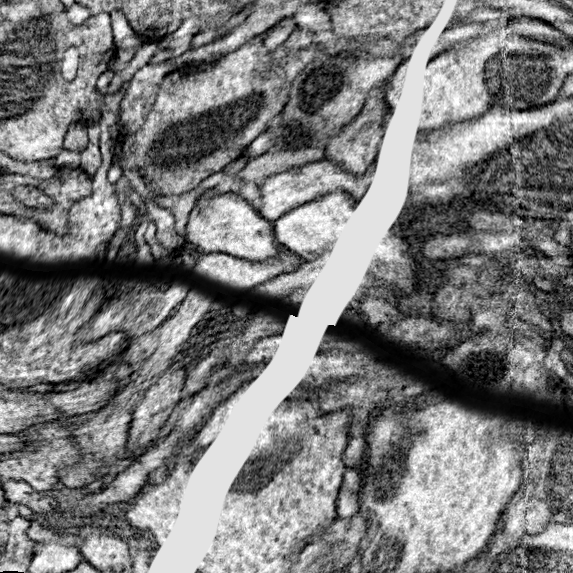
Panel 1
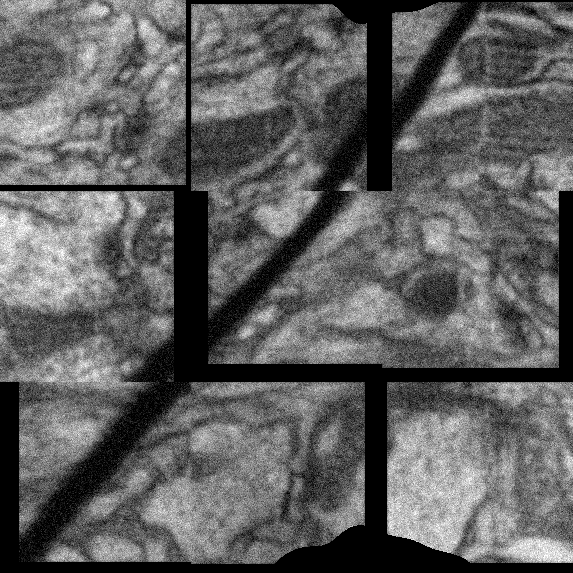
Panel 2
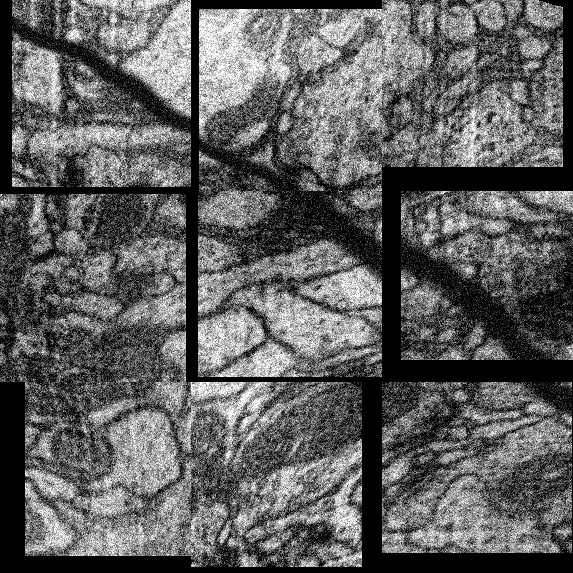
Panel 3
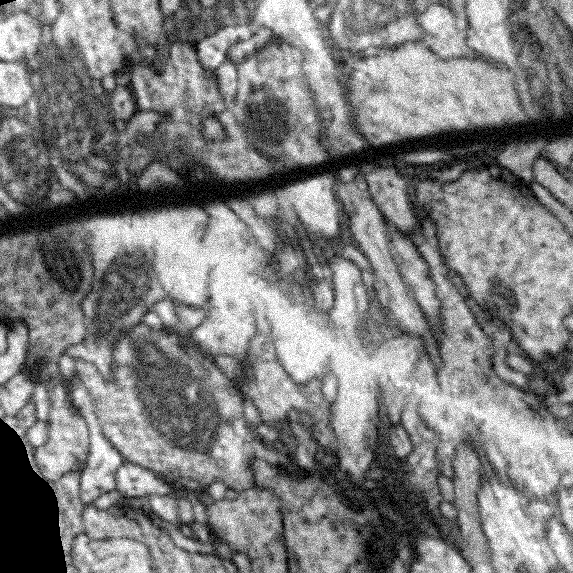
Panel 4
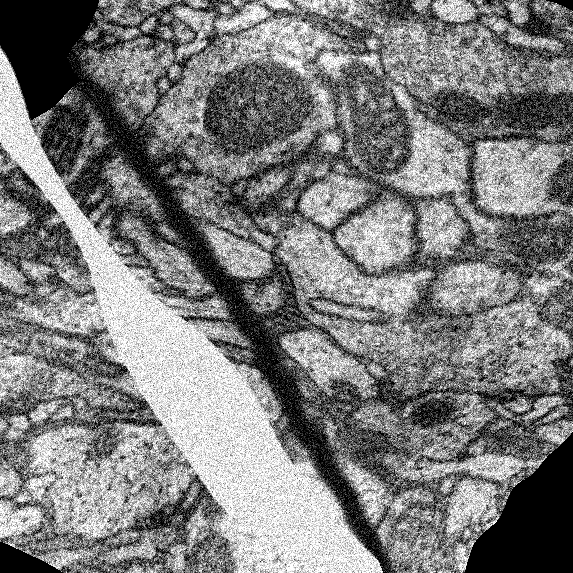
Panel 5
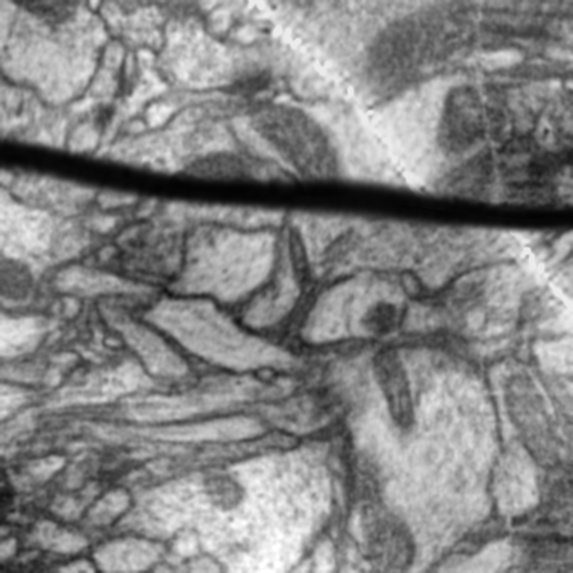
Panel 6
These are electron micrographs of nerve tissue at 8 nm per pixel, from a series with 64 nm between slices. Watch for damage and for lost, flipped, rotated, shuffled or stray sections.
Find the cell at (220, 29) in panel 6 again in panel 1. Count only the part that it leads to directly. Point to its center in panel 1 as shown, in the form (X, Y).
(179, 42)

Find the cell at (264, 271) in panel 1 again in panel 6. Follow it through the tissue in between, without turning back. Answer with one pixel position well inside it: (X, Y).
(210, 263)

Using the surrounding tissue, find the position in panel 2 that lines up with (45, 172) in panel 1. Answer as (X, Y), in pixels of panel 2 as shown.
(48, 158)

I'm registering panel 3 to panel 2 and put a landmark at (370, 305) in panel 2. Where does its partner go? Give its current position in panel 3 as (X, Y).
(223, 201)

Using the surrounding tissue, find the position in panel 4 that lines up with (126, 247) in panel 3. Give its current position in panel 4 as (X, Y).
(243, 148)

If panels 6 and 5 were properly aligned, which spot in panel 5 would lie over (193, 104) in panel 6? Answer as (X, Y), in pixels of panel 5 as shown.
(290, 19)

